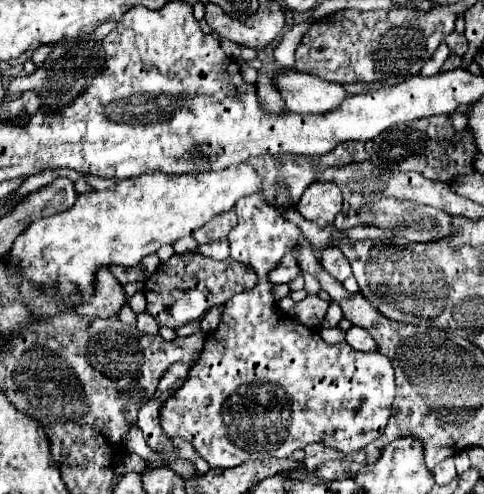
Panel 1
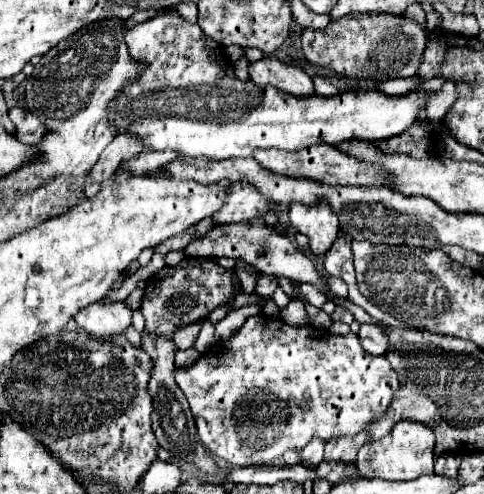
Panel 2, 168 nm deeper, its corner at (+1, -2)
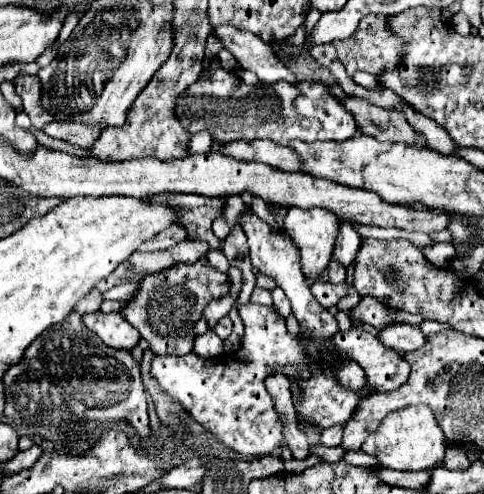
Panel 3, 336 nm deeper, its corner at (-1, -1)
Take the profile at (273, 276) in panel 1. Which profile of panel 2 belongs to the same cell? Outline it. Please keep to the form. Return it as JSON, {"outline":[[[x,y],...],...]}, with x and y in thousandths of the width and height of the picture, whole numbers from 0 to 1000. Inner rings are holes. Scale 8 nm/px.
{"outline":[[[539,555],[535,567],[531,567],[531,583],[527,583],[527,591],[539,595],[539,599],[560,599],[560,595],[568,591],[572,579],[576,579],[576,575],[572,575],[572,559]]]}

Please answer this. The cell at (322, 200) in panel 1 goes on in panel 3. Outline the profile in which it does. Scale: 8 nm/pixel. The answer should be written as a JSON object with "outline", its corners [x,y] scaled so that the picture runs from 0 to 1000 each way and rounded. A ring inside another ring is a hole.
{"outline":[[[597,423],[585,447],[585,464],[622,504],[622,545],[630,561],[655,569],[688,520],[688,496],[700,472],[700,447],[692,431],[676,431],[676,423]]]}

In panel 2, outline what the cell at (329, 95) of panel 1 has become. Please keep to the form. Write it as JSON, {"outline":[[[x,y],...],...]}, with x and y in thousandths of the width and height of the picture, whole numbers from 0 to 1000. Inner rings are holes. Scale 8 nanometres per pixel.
{"outline":[[[552,113],[531,126],[519,126],[514,150],[519,150],[519,166],[531,174],[564,174],[610,198],[651,194],[651,174],[643,154],[634,154],[614,134],[576,126],[572,117]]]}

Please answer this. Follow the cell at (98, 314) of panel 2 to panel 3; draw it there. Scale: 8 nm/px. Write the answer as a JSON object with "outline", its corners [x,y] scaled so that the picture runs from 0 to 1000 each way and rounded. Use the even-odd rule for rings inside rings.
{"outline":[[[200,630],[188,638],[171,638],[171,654],[229,706],[271,711],[291,686],[287,670],[275,658],[262,658],[254,638],[246,634]]]}

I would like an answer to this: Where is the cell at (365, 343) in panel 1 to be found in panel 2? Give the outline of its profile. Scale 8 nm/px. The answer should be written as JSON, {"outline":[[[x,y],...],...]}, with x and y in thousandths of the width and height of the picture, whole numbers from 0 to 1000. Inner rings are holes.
{"outline":[[[746,656],[746,668],[742,668],[738,680],[742,680],[746,700],[754,704],[754,713],[767,717],[767,721],[787,721],[804,704],[800,680],[775,656]]]}

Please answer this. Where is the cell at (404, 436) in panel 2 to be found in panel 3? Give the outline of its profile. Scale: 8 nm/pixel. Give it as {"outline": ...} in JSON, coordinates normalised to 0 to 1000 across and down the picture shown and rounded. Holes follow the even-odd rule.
{"outline":[[[849,820],[824,832],[808,832],[775,877],[758,885],[746,901],[746,913],[775,921],[800,949],[816,953],[874,953],[890,949],[924,909],[924,893],[915,868],[907,864],[895,832],[882,820]]]}

